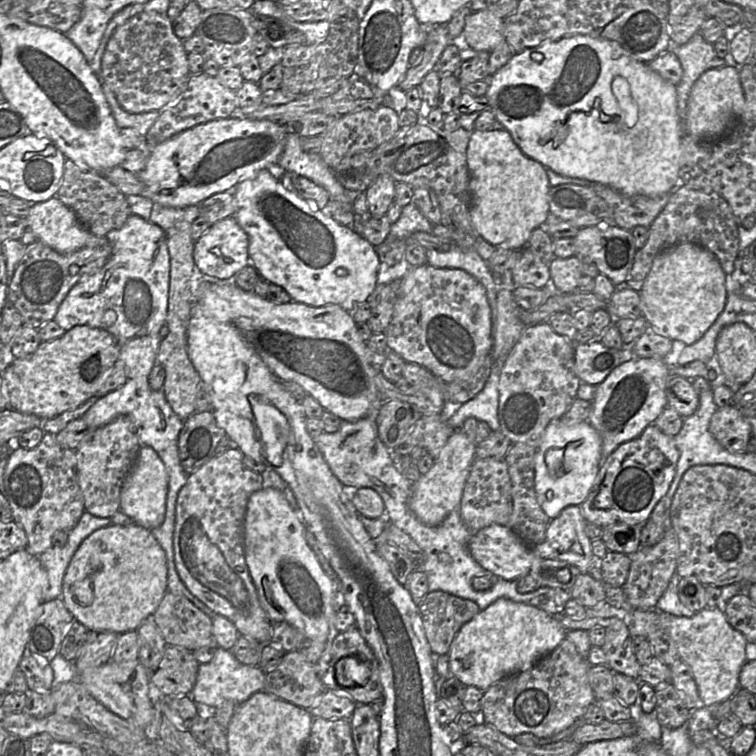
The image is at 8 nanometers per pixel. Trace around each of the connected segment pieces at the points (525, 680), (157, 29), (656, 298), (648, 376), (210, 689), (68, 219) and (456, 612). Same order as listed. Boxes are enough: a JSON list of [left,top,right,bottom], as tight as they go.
[[479,638,596,738],[101,11,191,113],[639,243,726,345],[588,358,669,462],[189,647,266,709],[26,196,91,253],[418,591,480,655]]

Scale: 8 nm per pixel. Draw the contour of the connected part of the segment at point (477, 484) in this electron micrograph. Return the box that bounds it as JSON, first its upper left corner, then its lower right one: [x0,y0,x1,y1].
[459,458,513,534]

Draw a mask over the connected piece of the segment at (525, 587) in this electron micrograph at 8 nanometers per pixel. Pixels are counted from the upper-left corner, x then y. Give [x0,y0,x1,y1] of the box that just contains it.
[517,556,580,594]

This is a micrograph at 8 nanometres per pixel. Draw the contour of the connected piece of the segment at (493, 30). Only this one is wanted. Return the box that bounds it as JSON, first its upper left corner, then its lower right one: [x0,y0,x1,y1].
[462,9,506,53]

